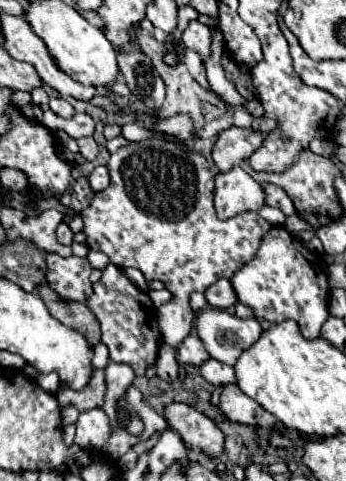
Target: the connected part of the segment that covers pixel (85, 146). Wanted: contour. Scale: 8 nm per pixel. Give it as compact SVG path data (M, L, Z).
M81 137L81 139L77 141L77 145L79 145L79 153L81 153L87 161L93 161L93 159L97 157L97 143L95 143L93 137Z

